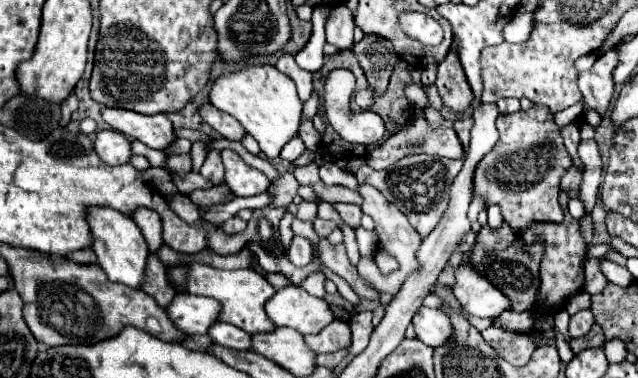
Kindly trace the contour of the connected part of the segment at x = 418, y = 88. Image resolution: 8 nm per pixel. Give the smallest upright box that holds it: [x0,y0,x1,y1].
[406,85,428,109]

